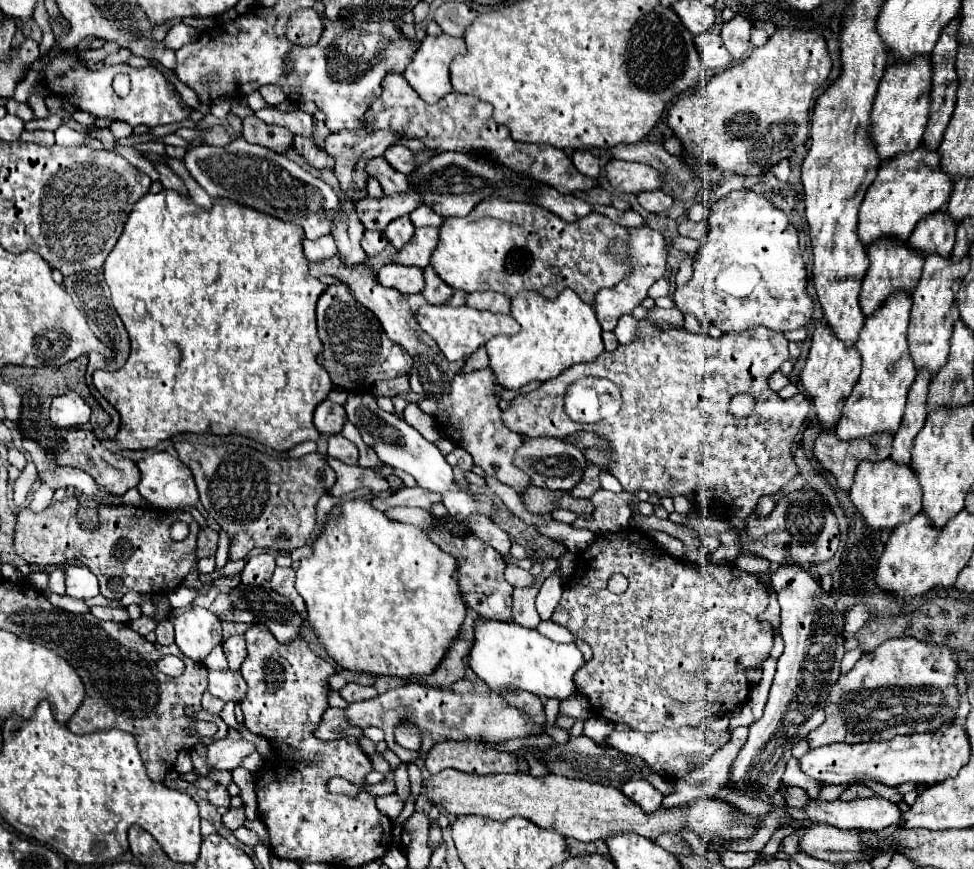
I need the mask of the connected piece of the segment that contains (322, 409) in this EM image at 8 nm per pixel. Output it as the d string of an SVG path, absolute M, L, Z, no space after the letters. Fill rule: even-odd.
M325 399L325 401L315 409L315 415L313 415L313 423L315 423L317 431L319 431L319 433L327 433L327 435L341 433L345 421L347 421L347 415L345 415L343 405L331 403L329 399Z

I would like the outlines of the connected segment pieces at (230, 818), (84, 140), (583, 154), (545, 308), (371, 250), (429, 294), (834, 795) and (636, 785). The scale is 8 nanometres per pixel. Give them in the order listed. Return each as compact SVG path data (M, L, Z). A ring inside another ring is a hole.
M241 807L241 809L231 809L229 813L225 813L225 815L221 817L225 829L229 829L229 831L233 833L237 827L241 827L243 821L245 821L245 813L243 813L243 811L245 811L245 809Z
M62 124L56 131L54 131L55 144L64 147L69 146L85 146L93 148L94 150L103 149L103 145L99 140L89 138L82 132L71 129L66 124Z
M575 151L571 155L571 159L573 159L573 165L577 167L577 171L581 175L591 177L591 179L597 179L599 177L599 171L601 171L599 157L595 157L593 153L589 153L589 151Z
M565 289L555 301L523 291L513 299L511 315L521 325L521 331L513 337L497 335L485 343L489 369L497 379L495 383L503 389L519 391L533 381L545 383L575 363L591 363L605 351L595 309L587 303L581 303L579 295L571 289Z
M365 231L363 239L361 239L361 247L367 253L367 257L381 253L385 249L385 245L387 245L387 237L381 231L379 233L377 231Z
M431 265L423 273L425 273L427 283L425 283L425 289L421 293L427 299L427 303L431 303L431 305L447 303L451 299L451 295L453 295L453 289L445 281L439 279L439 275L433 271Z
M825 785L819 794L818 800L835 801L839 799L841 793L846 788L847 785Z
M629 781L621 787L621 791L647 813L659 809L663 801L663 793L657 791L649 781Z

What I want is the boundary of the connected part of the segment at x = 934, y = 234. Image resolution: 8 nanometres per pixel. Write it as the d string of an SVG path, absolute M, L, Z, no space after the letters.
M937 211L929 217L925 217L925 221L921 221L913 235L909 237L907 245L921 253L923 257L927 255L951 255L955 243L955 223L949 219L949 215L945 211Z

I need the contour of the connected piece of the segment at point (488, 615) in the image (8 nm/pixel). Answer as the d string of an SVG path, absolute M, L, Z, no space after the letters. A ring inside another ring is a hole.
M441 525L427 531L427 535L441 551L447 551L449 555L455 557L455 561L457 561L457 583L459 583L459 591L463 595L463 601L485 619L513 621L511 619L513 587L505 581L505 575L503 575L505 559L489 543L485 543L483 539L479 539L473 533L453 535L449 529L439 529L439 527Z

